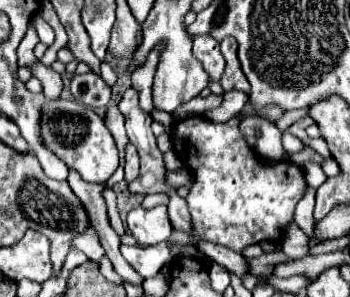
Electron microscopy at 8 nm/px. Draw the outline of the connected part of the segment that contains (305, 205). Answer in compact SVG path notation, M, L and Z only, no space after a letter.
M307 189L307 193L303 195L303 199L295 207L295 223L311 239L311 243L323 243L323 241L317 241L317 237L315 237L313 203L315 203L315 191L313 189Z

